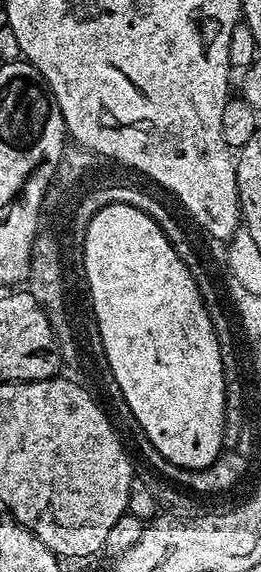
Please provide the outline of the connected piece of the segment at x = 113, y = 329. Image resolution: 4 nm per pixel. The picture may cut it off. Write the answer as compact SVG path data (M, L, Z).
M107 205L90 219L88 230L84 241L84 267L88 280L89 295L92 302L92 315L96 319L98 331L101 333L102 345L105 347L107 359L109 359L110 370L113 371L118 387L133 412L134 419L142 427L142 431L149 437L150 443L154 445L158 453L165 457L170 463L174 463L183 469L205 469L210 467L219 459L225 448L225 396L224 387L226 378L223 375L223 363L220 358L219 339L215 335L215 327L211 323L210 315L200 297L199 289L195 280L187 269L187 260L179 257L177 246L164 234L142 210L134 208L133 205Z

